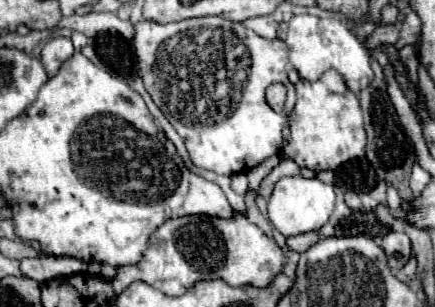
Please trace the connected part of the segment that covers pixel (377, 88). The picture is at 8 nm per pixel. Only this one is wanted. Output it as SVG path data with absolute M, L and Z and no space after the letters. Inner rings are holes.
M371 59L371 67L373 67L375 77L361 95L361 109L365 113L365 129L367 129L367 159L375 167L377 177L391 183L399 191L399 195L409 201L409 199L413 199L413 193L409 189L409 175L411 175L411 167L415 163L413 143L405 135L403 125L395 113L395 107L389 103L389 97L385 93L381 65L375 59Z

